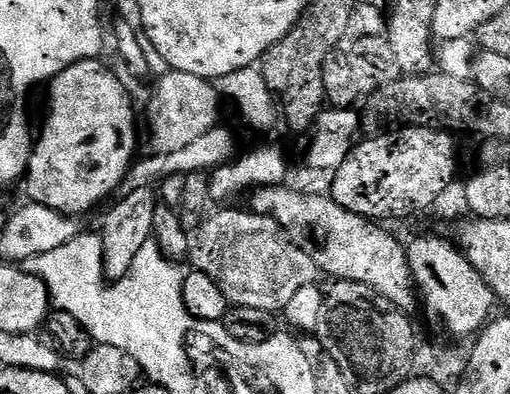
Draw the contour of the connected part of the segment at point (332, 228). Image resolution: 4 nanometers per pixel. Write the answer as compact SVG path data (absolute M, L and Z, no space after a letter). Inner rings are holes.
M280 184L278 186L264 186L250 195L251 204L249 210L252 214L260 214L271 218L287 233L287 239L305 256L313 260L313 264L319 266L324 275L332 274L330 277L344 282L356 282L373 288L385 300L389 300L400 310L410 311L410 306L417 302L417 291L413 285L409 260L407 259L407 246L399 243L387 230L382 230L382 225L376 224L372 219L362 218L337 204L326 193L306 194L303 190L290 190L290 185Z

